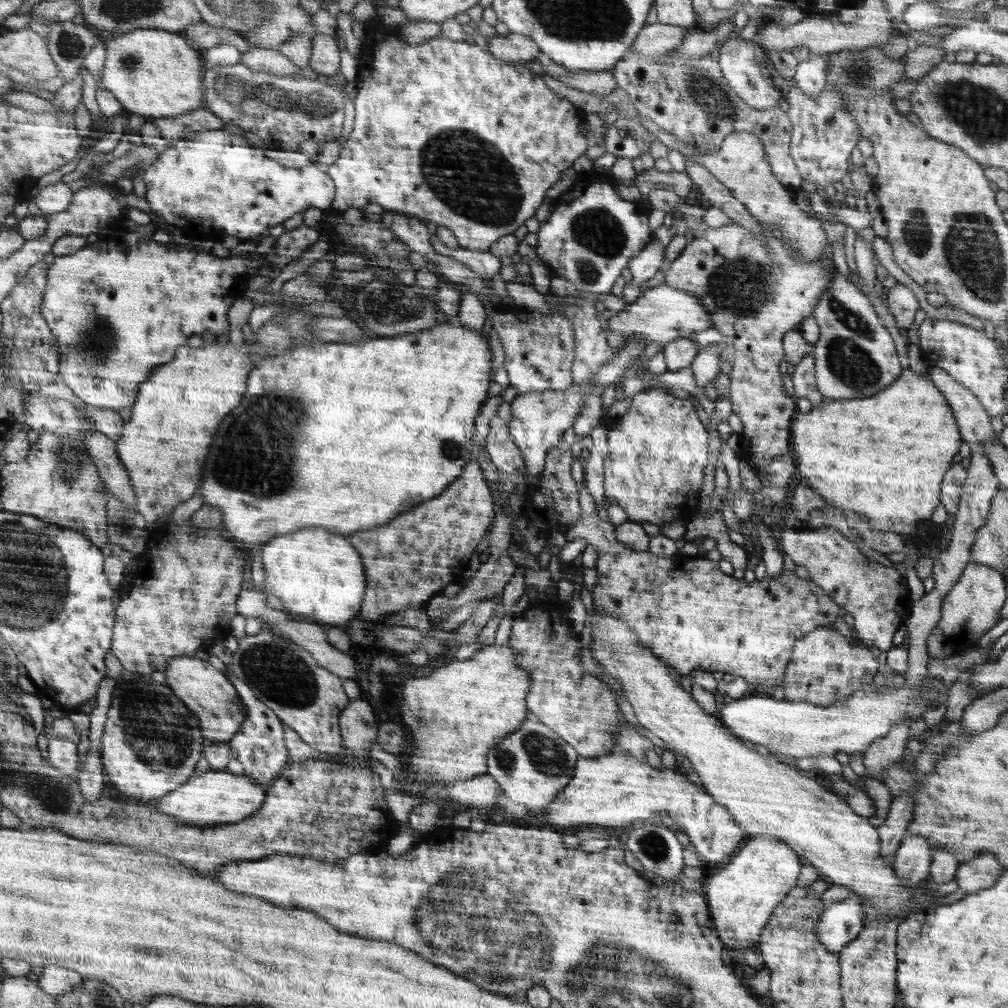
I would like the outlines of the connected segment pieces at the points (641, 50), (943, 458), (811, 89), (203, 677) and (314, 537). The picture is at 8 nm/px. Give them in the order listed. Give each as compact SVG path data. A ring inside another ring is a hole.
M653 23L643 28L632 47L643 57L659 57L675 50L692 29L662 23Z
M911 369L905 371L899 379L880 391L878 395L866 399L825 399L820 406L812 407L810 412L801 412L796 417L795 424L792 425L792 446L796 458L797 480L802 484L814 489L828 506L853 510L862 513L870 519L870 526L874 529L883 531L894 531L898 534L911 533L914 531L915 524L900 524L902 518L910 518L914 516L916 522L922 518L930 518L934 508L940 504L940 484L943 484L944 476L950 469L952 458L958 454L960 448L960 434L958 434L959 426L956 426L956 416L947 398L943 395L940 388L926 377L918 376Z
M815 53L808 60L798 63L793 82L804 92L804 95L816 101L816 97L827 86L827 57L825 54Z
M181 656L171 662L166 672L168 685L199 716L206 738L218 743L230 743L236 738L241 724L246 720L247 710L237 693L236 685L228 678L226 671L214 668L202 657Z
M308 528L276 536L276 540L264 543L258 554L266 572L261 591L280 598L288 611L333 626L360 617L359 610L368 586L363 559L350 541L339 533L324 532L324 528Z

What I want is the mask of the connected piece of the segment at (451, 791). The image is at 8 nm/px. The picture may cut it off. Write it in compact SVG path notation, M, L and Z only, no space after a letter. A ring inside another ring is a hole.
M487 774L470 780L456 780L456 783L448 784L445 789L452 800L468 806L469 809L494 808L498 804L498 796L502 794L498 783Z

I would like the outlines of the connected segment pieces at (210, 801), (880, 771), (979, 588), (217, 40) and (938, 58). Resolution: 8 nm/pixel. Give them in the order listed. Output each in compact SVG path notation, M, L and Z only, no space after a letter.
M212 770L204 775L196 775L184 787L170 793L164 799L155 799L144 804L154 808L156 812L172 816L176 822L184 822L189 825L220 826L240 823L252 817L266 799L264 790L254 786L246 778L236 776L226 770Z
M901 720L888 735L880 738L863 753L862 762L870 775L883 775L891 764L899 762L909 737L908 727L912 720Z
M968 563L959 583L943 598L942 618L927 638L928 654L931 658L950 658L961 655L968 649L978 647L980 636L984 636L1000 618L1000 610L1006 602L1007 582L999 571L992 567Z
M204 20L192 24L186 29L184 34L192 44L202 51L221 44L236 45L236 48L239 48L241 52L246 52L252 47L252 44L250 44L238 31L214 26Z
M926 45L913 46L902 56L905 62L904 82L922 78L928 74L937 64L944 61L945 50L942 47Z

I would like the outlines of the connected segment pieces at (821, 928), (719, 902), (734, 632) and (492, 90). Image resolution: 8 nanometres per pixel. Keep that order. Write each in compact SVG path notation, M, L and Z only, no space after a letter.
M854 897L834 902L820 914L820 921L815 925L818 940L827 949L838 954L863 929L863 901Z
M755 835L726 861L724 868L703 879L715 928L730 951L747 950L748 946L759 942L760 930L768 924L770 914L774 915L776 908L782 906L788 890L798 886L798 876L800 862L794 858L794 850L772 836Z
M585 486L579 489L578 503L580 518L563 533L563 536L568 542L584 538L598 553L595 566L598 582L592 591L596 614L610 615L626 621L635 630L639 641L667 664L677 681L681 676L690 677L692 680L691 674L696 670L702 669L710 673L719 670L744 678L750 686L750 693L779 695L784 671L792 658L792 648L796 647L797 640L817 627L831 625L834 627L834 620L843 618L847 613L836 600L832 600L832 596L811 579L802 580L786 569L780 572L778 578L766 577L762 582L748 583L744 579L737 580L733 576L722 574L718 570L719 562L706 558L706 590L704 590L702 588L704 560L694 562L688 580L688 570L684 566L672 572L672 558L656 558L649 550L636 552L620 542L615 536L616 525L602 522L598 517L596 500L591 493L588 494Z
M375 19L367 24L365 44L372 48L370 56L365 64L358 69L356 82L358 96L354 98L355 119L354 127L348 140L341 147L340 156L327 168L331 179L335 181L336 195L332 208L338 212L344 212L350 207L361 209L370 203L383 206L384 210L404 213L412 217L418 217L421 221L434 222L438 227L445 226L459 242L458 246L474 251L488 251L504 235L514 234L514 230L524 224L528 218L532 218L542 204L546 190L556 184L566 168L572 166L576 158L580 158L588 142L581 133L580 116L578 110L566 100L554 94L540 76L530 71L525 63L505 63L495 56L484 52L482 47L469 44L467 41L452 42L440 36L428 39L420 44L412 44L400 36L386 36L384 38L384 24Z

